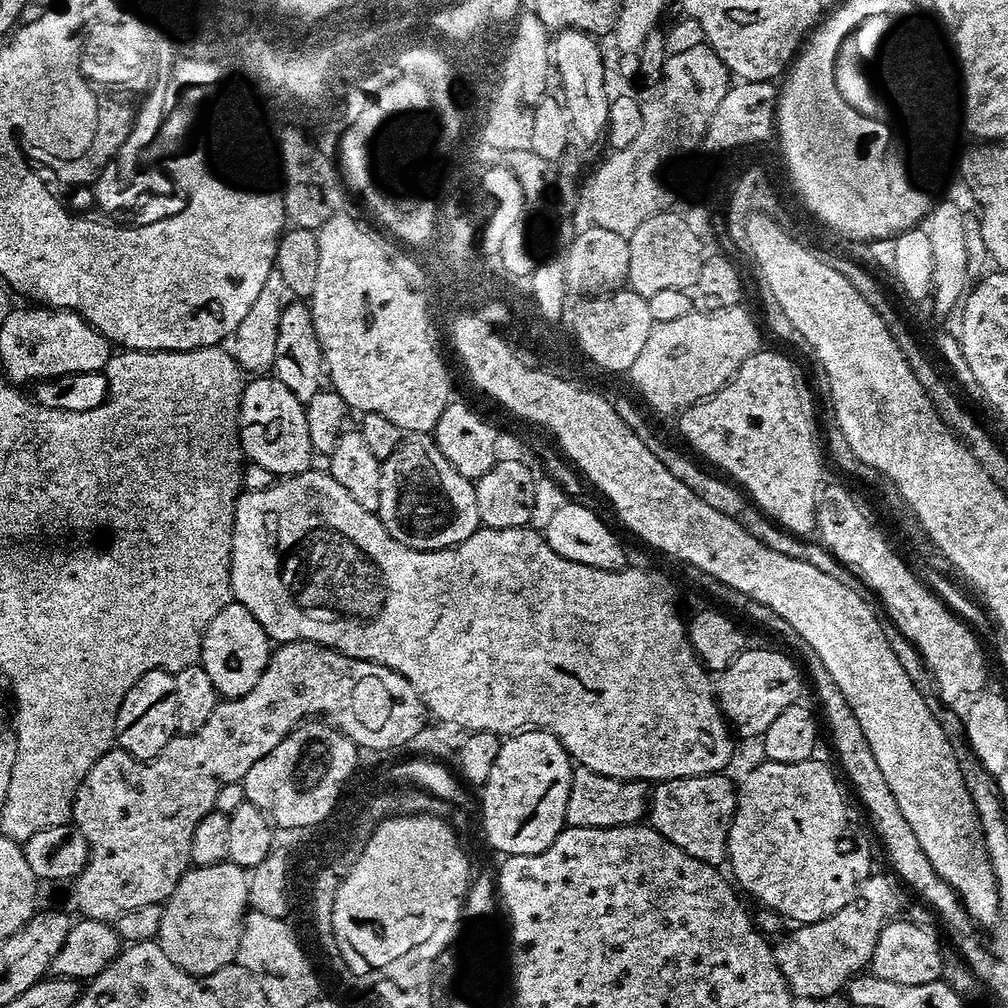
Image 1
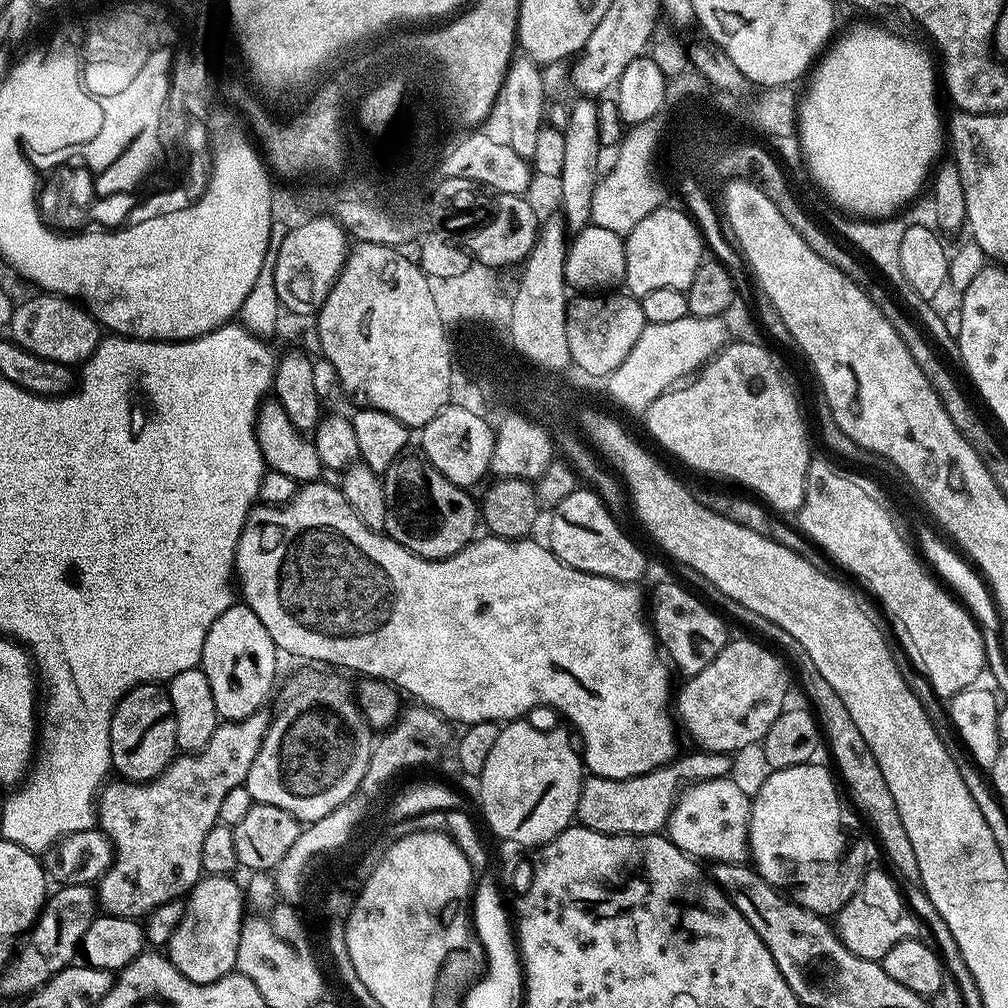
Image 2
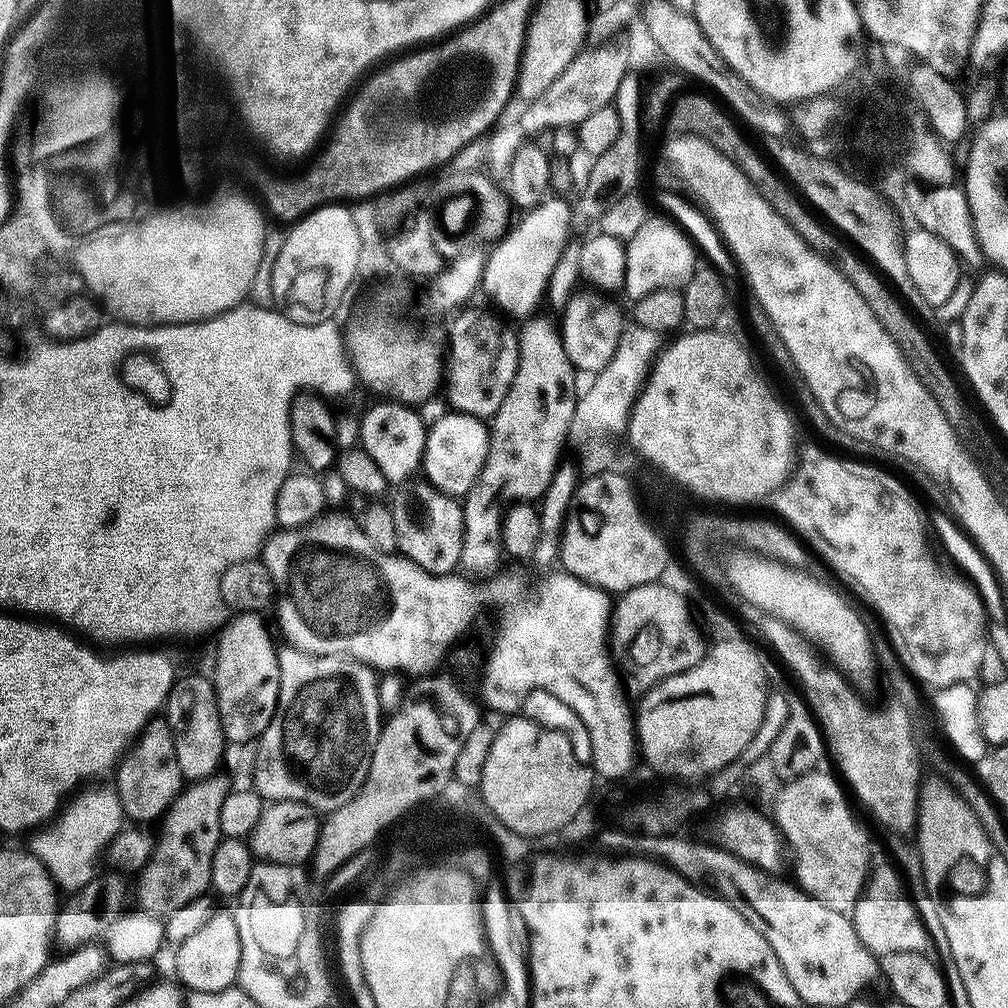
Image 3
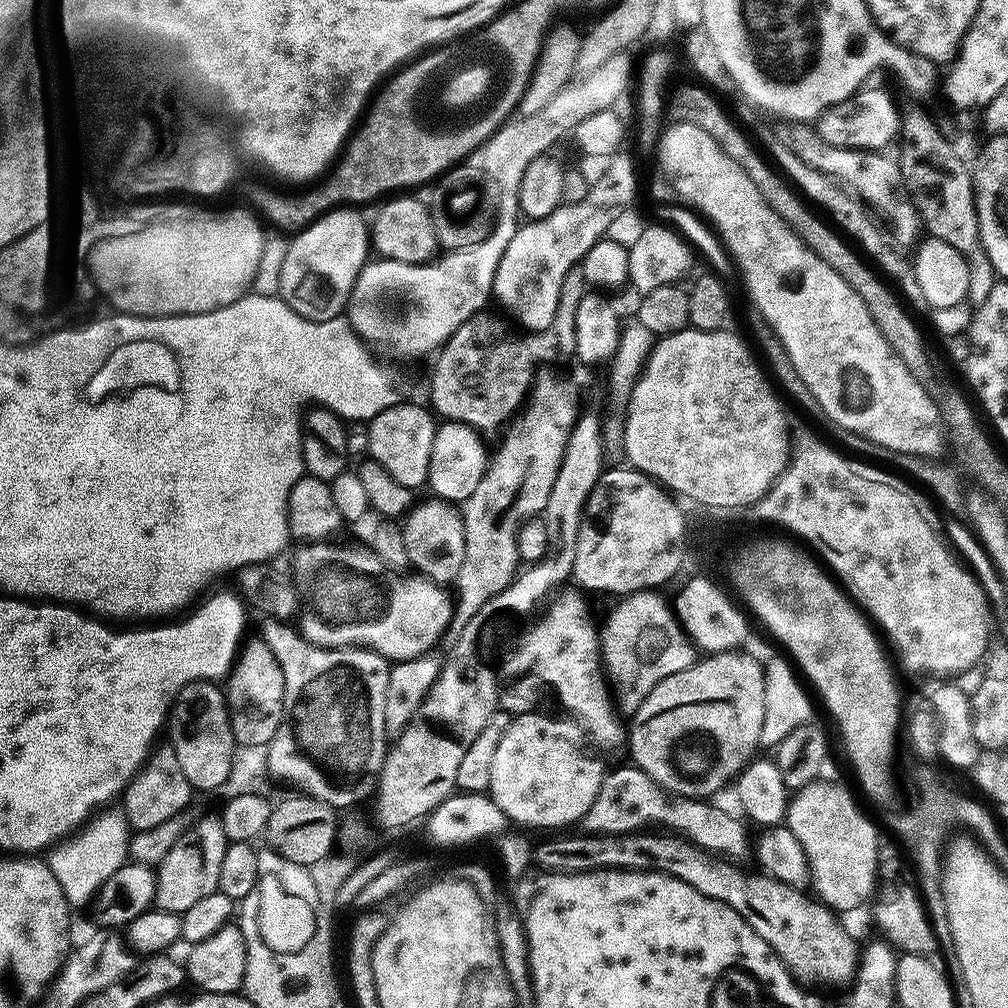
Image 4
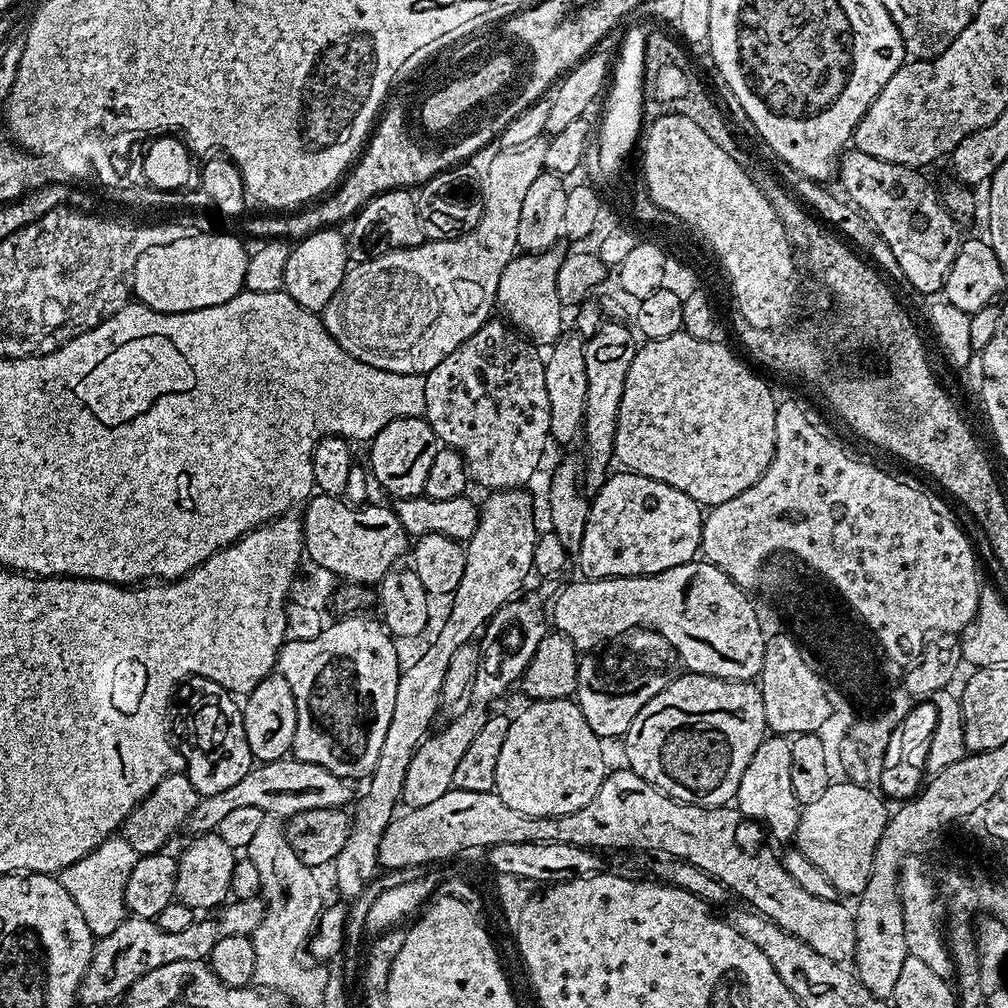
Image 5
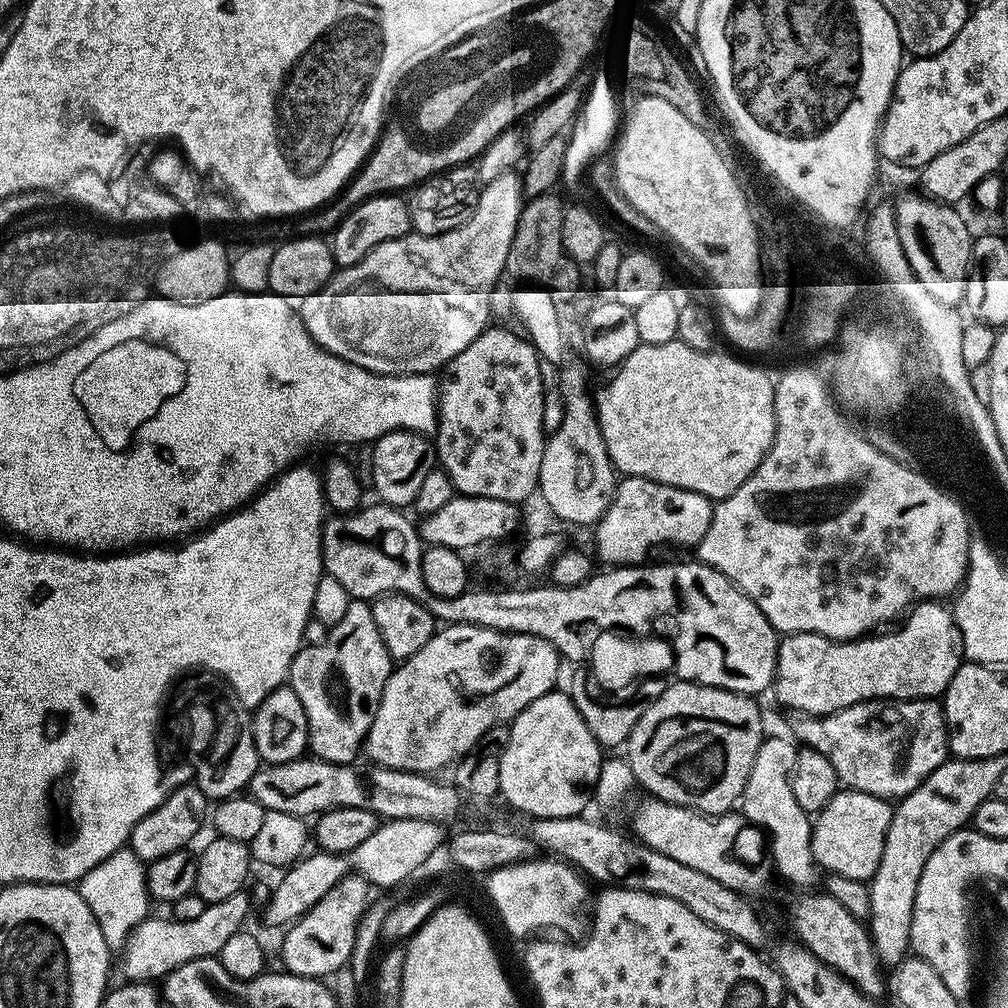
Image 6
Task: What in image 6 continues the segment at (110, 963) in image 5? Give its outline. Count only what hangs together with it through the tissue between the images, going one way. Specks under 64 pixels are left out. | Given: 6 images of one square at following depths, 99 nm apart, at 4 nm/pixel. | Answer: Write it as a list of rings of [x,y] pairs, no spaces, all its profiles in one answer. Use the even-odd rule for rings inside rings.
[[[241,890],[230,894],[230,898],[222,898],[222,902],[207,905],[198,918],[143,920],[128,935],[128,942],[122,949],[124,961],[118,964],[119,979],[124,982],[160,982],[178,966],[194,962],[194,958],[219,957],[222,946],[226,946],[226,942],[245,927],[244,919],[248,916],[246,893]]]

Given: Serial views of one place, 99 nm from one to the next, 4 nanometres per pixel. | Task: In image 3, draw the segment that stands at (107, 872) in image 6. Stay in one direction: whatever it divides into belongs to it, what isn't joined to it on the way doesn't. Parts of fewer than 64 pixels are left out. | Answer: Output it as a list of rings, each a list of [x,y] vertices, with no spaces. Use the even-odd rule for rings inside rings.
[[[111,787],[88,788],[85,792],[78,792],[71,797],[73,800],[68,805],[63,805],[59,815],[44,826],[49,828],[41,827],[35,833],[37,836],[30,845],[32,855],[38,857],[44,869],[51,874],[52,883],[57,889],[64,891],[65,888],[65,893],[68,894],[80,891],[91,882],[94,878],[92,864],[96,860],[96,855],[99,857],[109,841],[115,839],[126,820],[124,808],[120,805],[120,795]]]

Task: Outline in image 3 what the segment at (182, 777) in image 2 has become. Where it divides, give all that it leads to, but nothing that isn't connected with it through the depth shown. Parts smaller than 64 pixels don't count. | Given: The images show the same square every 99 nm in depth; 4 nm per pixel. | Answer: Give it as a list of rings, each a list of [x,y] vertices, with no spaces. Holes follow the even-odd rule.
[[[213,774],[189,783],[164,812],[160,841],[155,841],[148,863],[135,877],[139,911],[167,914],[211,889],[210,862],[222,839],[218,814],[222,814],[222,802],[226,802],[230,791],[229,777],[220,775]]]

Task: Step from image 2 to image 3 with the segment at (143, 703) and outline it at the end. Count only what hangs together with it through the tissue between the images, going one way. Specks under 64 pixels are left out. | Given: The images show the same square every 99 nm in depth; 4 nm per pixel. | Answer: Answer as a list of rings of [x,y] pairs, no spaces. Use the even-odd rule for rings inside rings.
[[[167,719],[148,720],[127,751],[121,755],[115,776],[114,791],[120,795],[120,805],[123,806],[124,815],[129,821],[157,821],[171,807],[182,791],[182,777],[174,750],[174,734]]]

